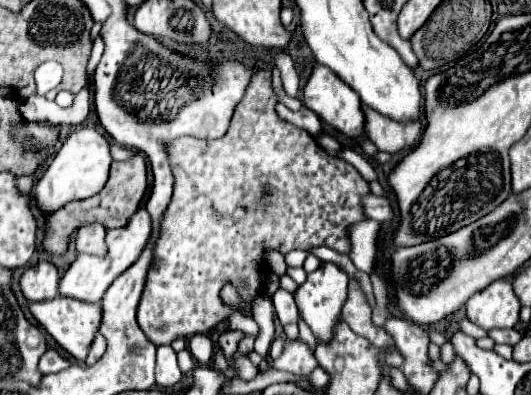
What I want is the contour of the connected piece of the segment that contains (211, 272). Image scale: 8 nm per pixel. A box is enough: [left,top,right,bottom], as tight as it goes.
[138,70,370,346]

